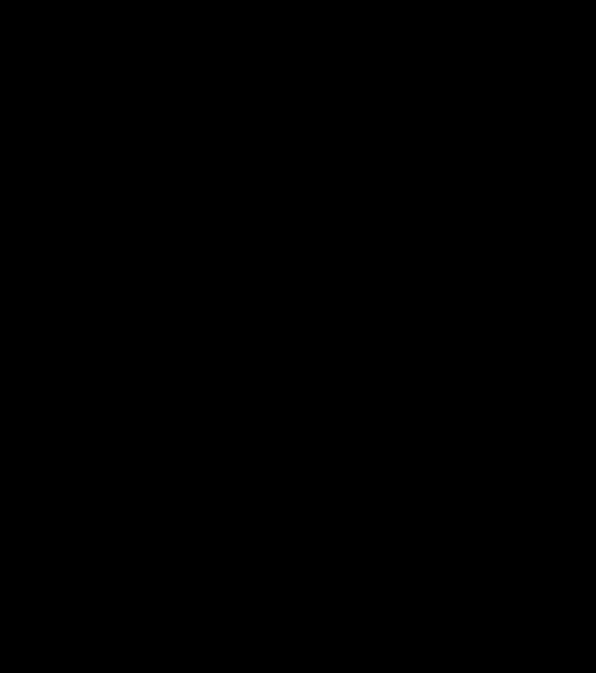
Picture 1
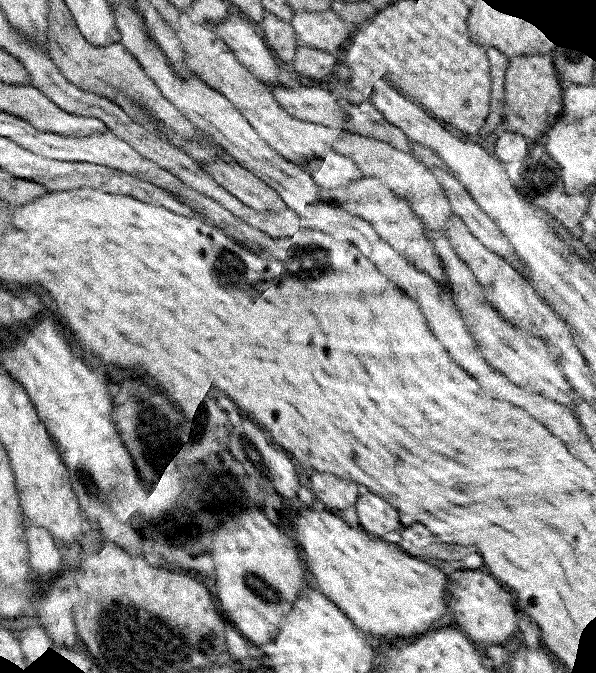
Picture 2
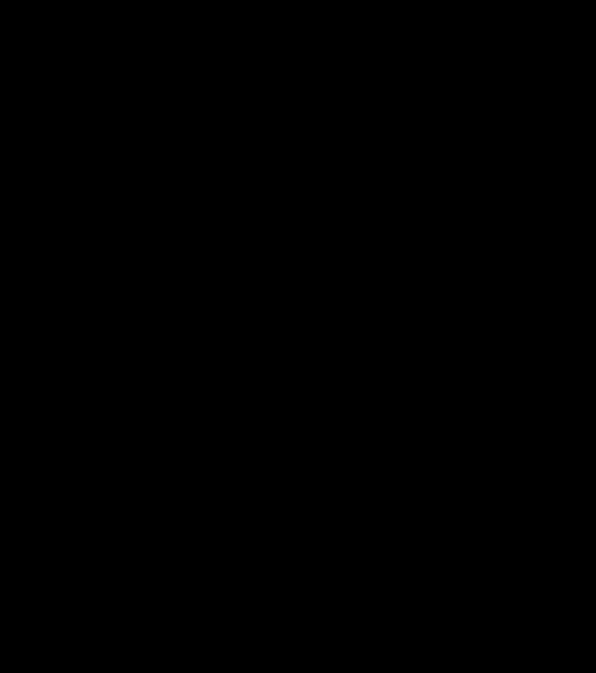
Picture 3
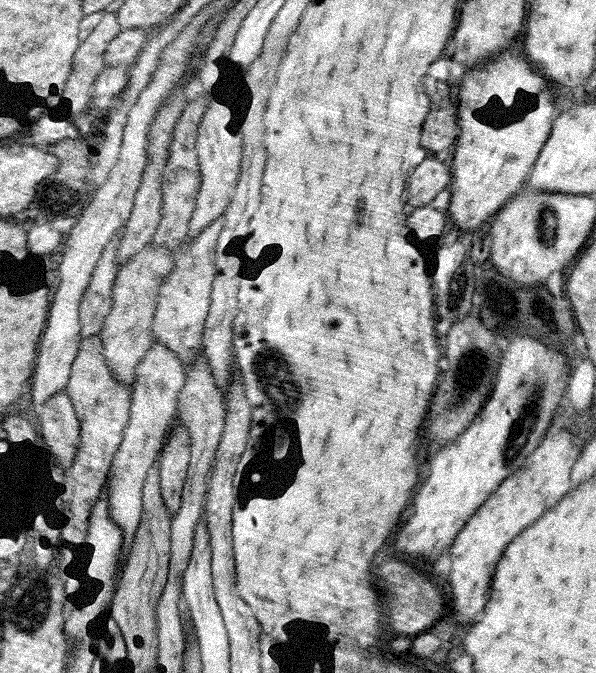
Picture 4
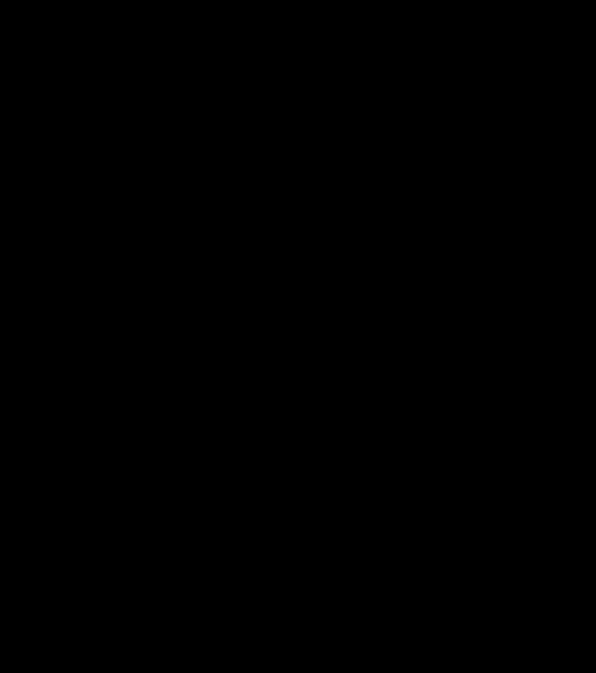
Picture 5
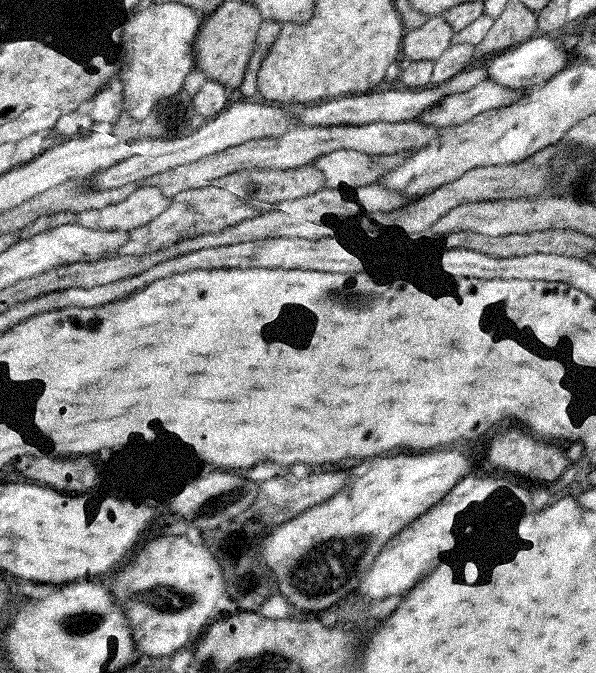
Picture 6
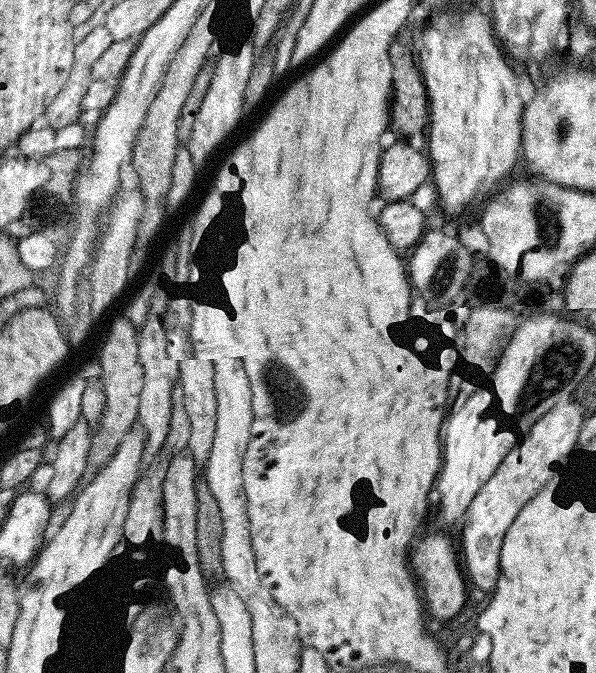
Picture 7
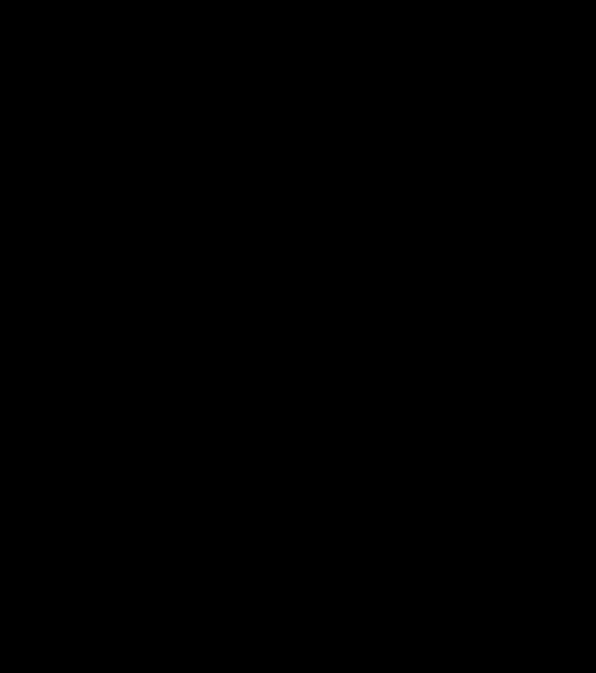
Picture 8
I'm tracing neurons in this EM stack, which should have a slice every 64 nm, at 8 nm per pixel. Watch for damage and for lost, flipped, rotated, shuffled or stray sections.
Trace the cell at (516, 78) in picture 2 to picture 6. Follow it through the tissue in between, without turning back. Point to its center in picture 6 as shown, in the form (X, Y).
(223, 49)

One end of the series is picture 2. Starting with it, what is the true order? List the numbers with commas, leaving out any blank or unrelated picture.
2, 4, 7, 6

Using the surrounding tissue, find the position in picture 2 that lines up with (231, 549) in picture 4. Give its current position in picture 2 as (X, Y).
(132, 195)

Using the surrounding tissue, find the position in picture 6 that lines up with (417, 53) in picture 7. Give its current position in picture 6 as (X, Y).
(24, 485)

